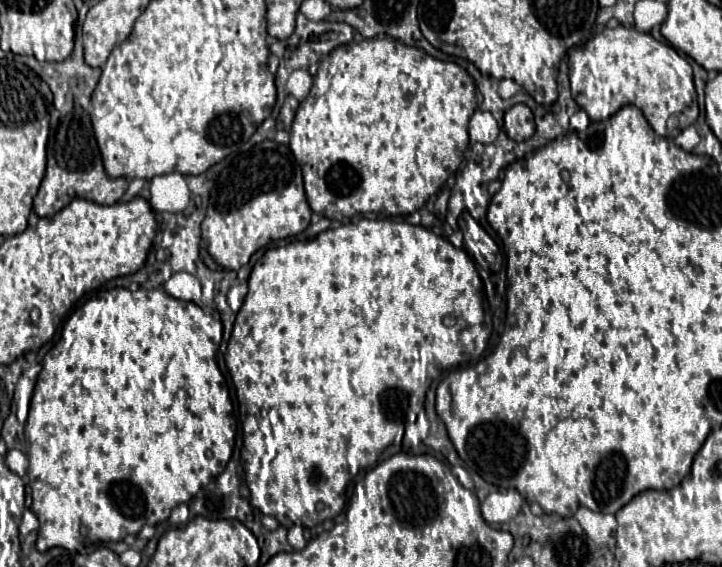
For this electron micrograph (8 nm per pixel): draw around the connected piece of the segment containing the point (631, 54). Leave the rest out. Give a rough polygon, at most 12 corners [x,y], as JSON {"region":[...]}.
{"region":[[605,28],[569,51],[591,120],[633,104],[673,138],[699,116],[669,44]]}

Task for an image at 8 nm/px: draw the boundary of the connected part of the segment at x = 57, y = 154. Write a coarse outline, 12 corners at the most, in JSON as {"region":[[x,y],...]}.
{"region":[[89,114],[53,126],[33,210],[51,218],[75,196],[115,204]]}

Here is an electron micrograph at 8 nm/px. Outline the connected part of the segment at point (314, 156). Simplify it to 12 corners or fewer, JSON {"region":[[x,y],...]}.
{"region":[[335,48],[291,152],[313,212],[409,216],[457,172],[471,76]]}

